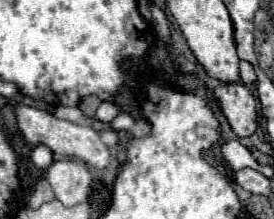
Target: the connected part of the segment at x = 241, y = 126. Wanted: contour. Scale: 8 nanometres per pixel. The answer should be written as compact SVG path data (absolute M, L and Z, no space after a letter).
M230 83L208 89L208 95L218 101L222 115L238 137L250 137L256 129L256 99L242 83Z

